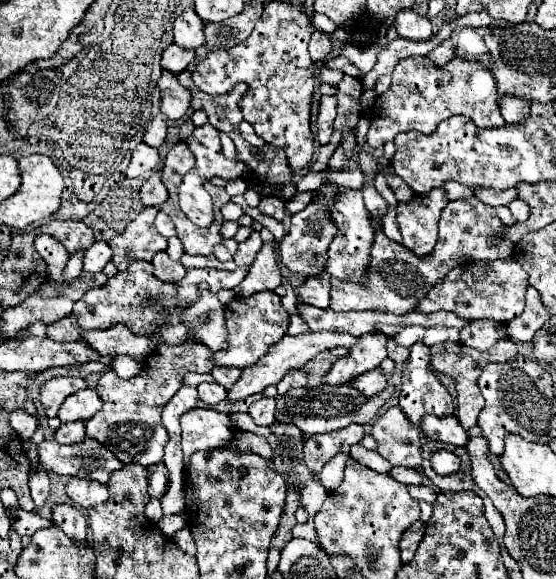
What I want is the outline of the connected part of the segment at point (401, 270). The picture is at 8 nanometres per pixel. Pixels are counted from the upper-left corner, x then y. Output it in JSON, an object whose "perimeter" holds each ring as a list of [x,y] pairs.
{"perimeter":[[[476,196],[466,200],[452,200],[442,210],[440,218],[440,236],[436,244],[436,252],[428,258],[418,258],[402,244],[396,244],[384,238],[382,230],[376,230],[376,238],[372,244],[370,266],[364,284],[354,282],[340,282],[338,278],[330,278],[330,308],[336,312],[344,310],[384,310],[392,314],[408,314],[414,306],[428,294],[428,290],[448,274],[448,270],[476,260],[498,260],[510,258],[514,244],[510,240],[500,240],[496,246],[488,246],[488,238],[504,232],[500,218],[496,216],[494,208],[480,202]]]}

